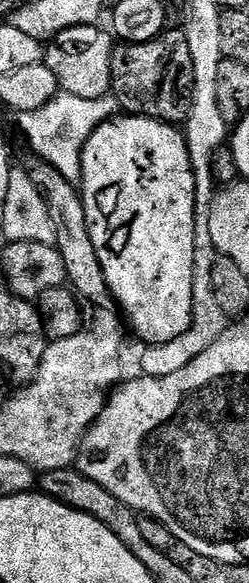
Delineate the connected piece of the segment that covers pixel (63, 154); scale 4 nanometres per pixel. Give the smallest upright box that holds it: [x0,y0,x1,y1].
[17,92,120,185]

